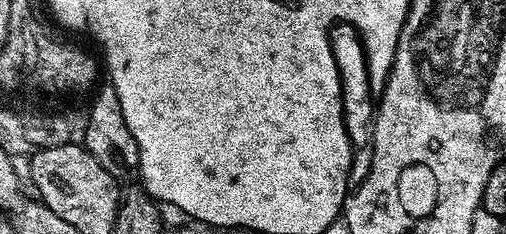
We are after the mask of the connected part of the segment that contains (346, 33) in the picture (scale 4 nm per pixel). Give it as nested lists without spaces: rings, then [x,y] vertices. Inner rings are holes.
[[[345,19],[335,21],[331,27],[327,28],[327,31],[326,43],[332,49],[332,57],[336,63],[338,76],[342,79],[342,124],[350,146],[354,148],[352,167],[355,172],[365,172],[372,161],[370,148],[374,134],[374,112],[376,110],[376,103],[372,98],[370,74],[366,64],[366,51],[362,48],[362,38],[358,35],[357,29]]]

